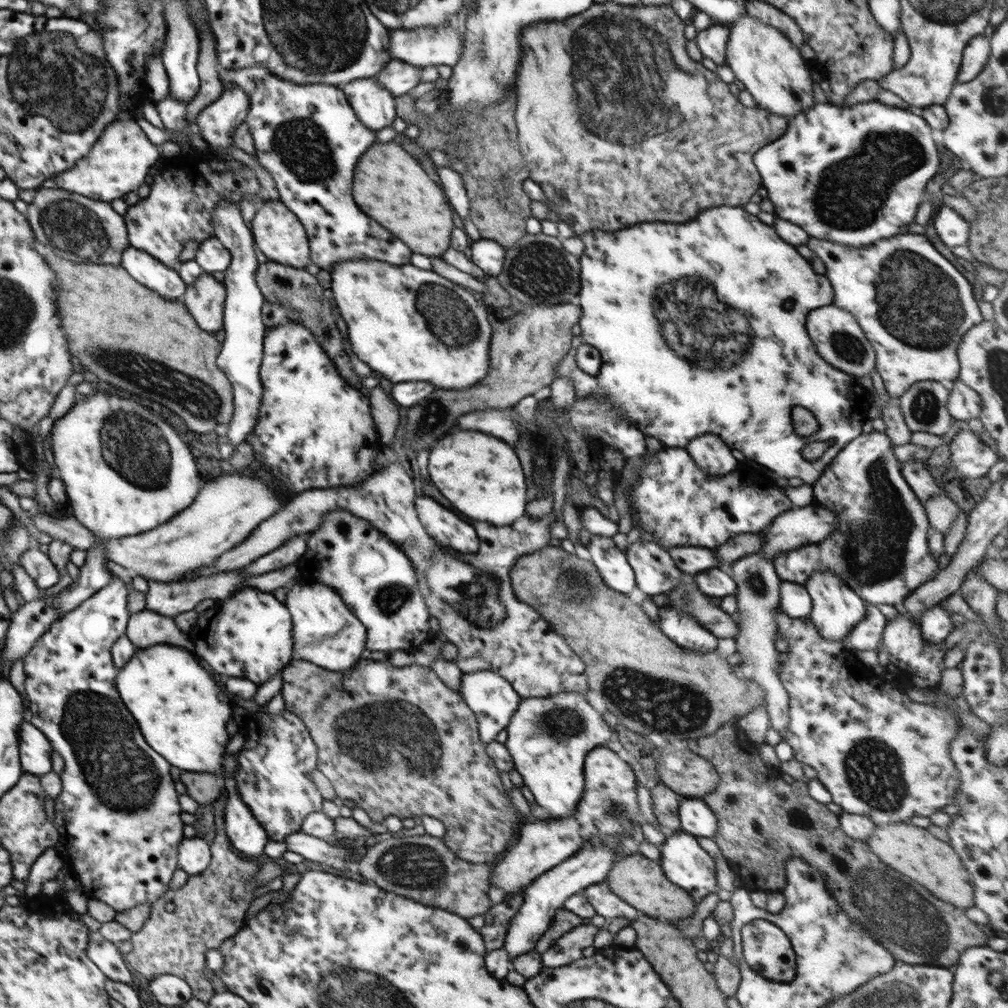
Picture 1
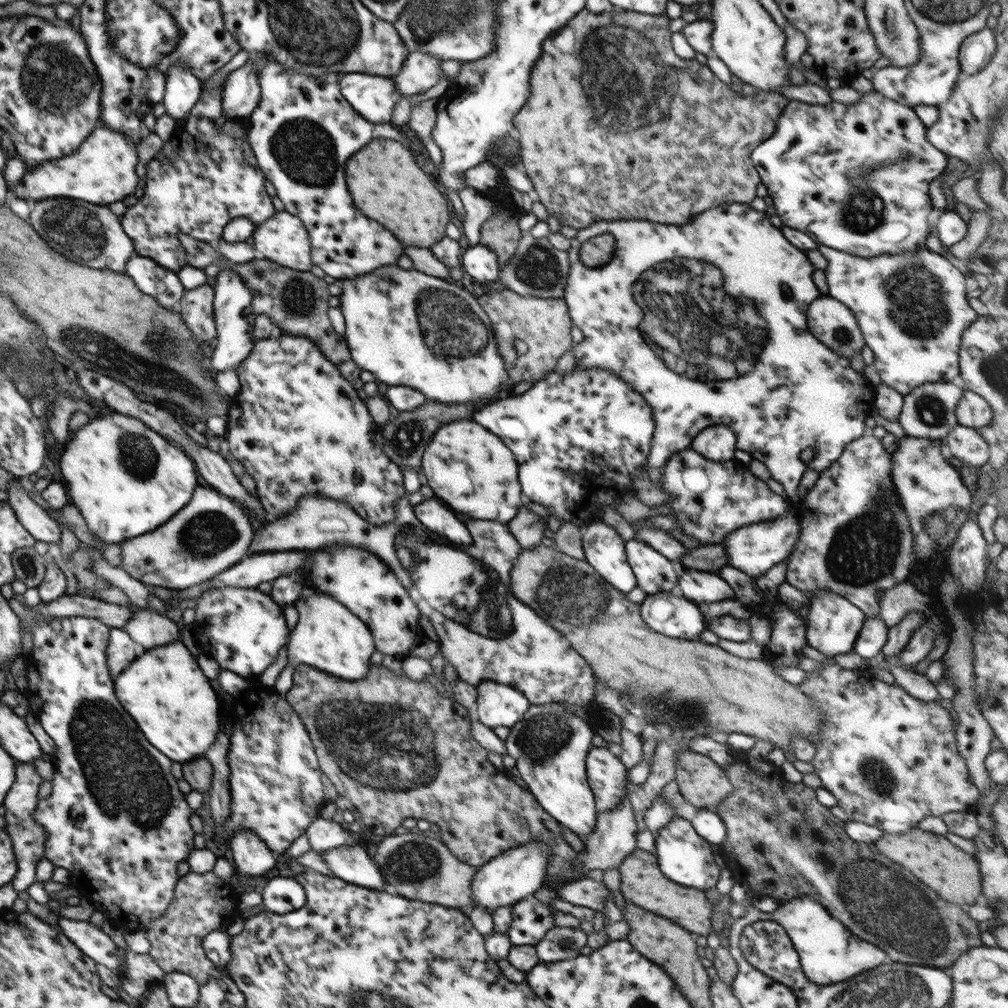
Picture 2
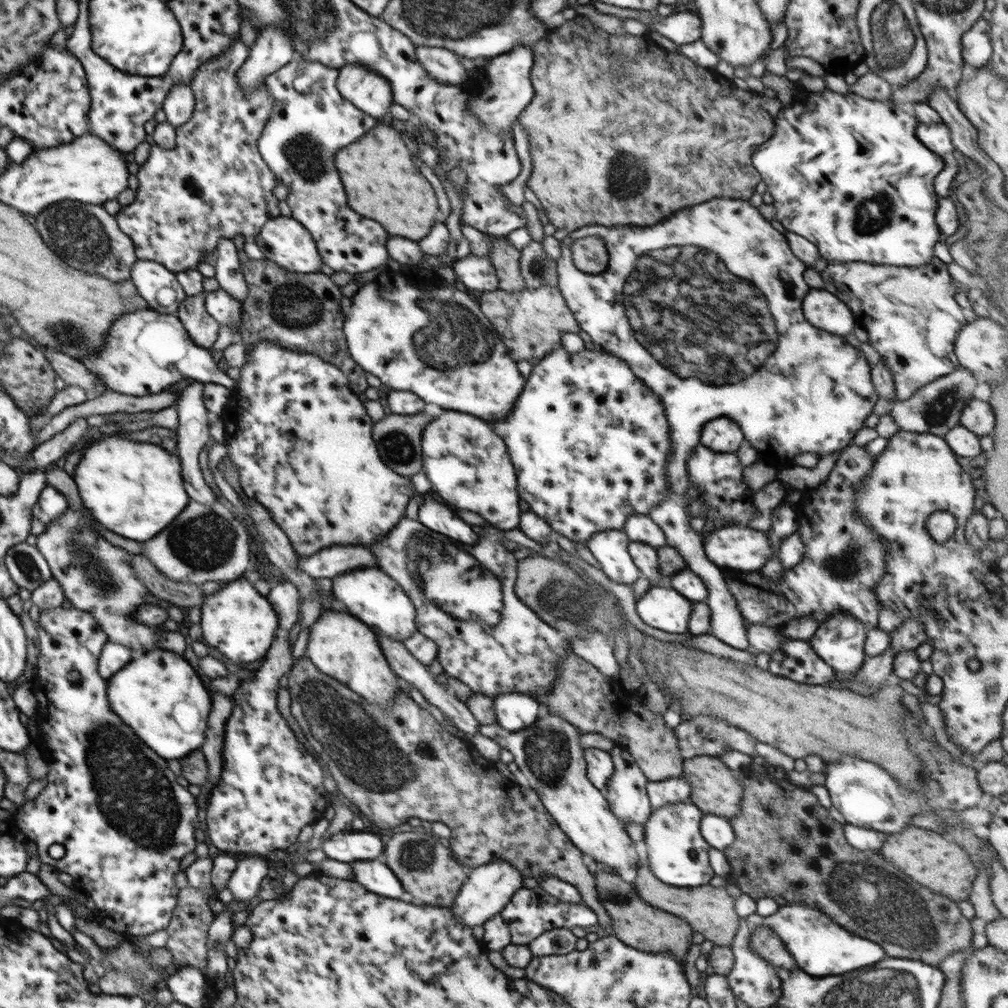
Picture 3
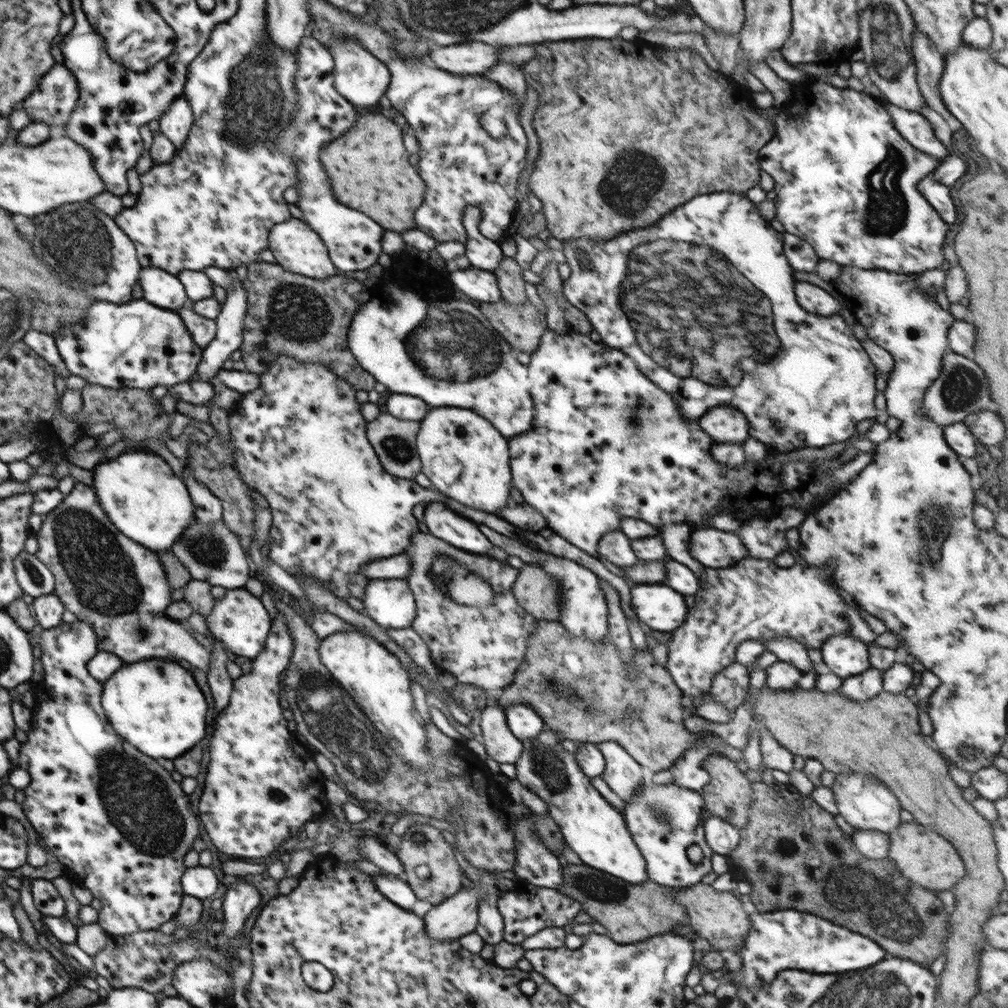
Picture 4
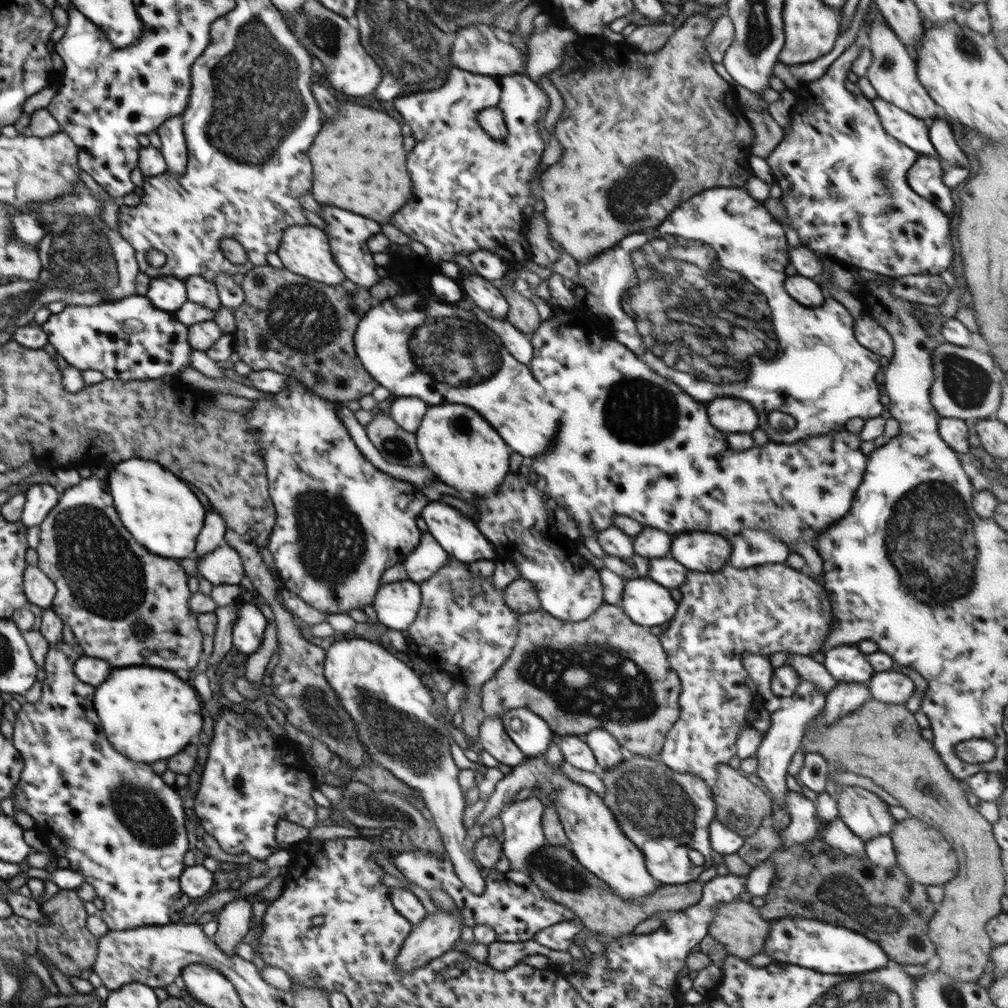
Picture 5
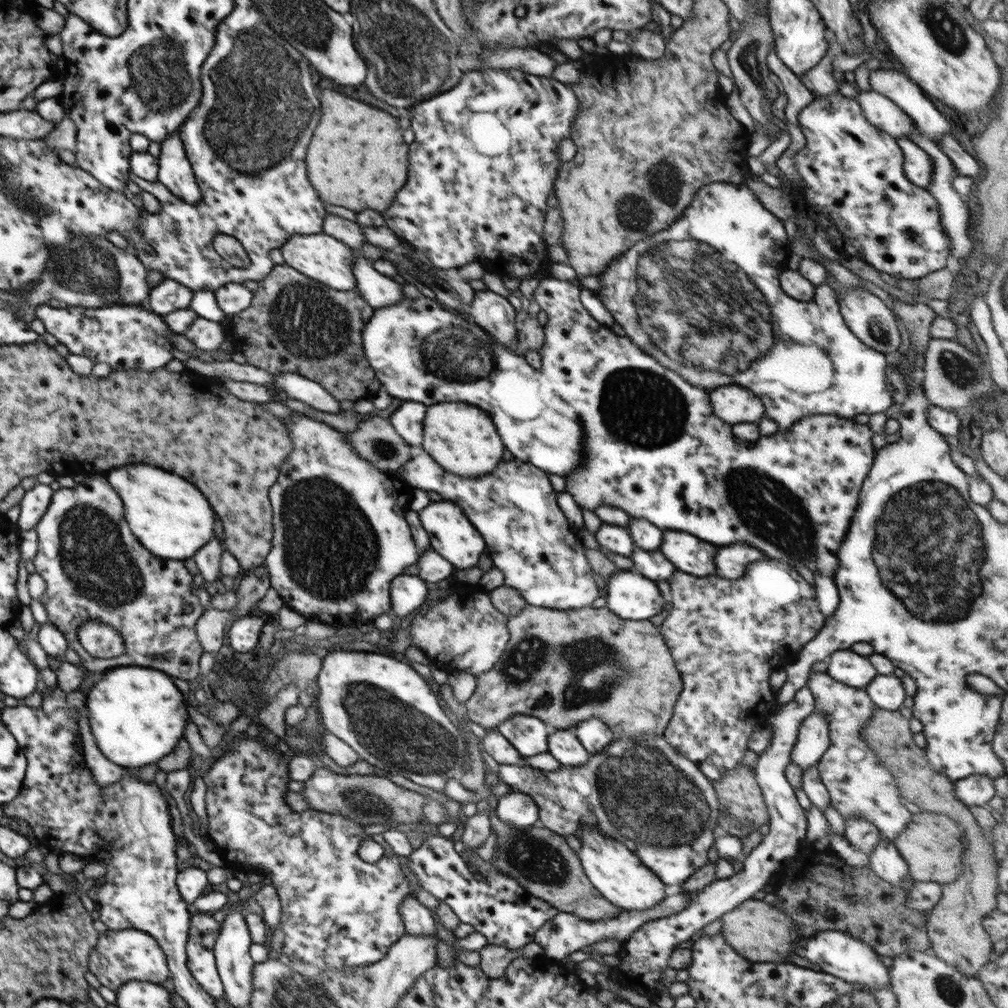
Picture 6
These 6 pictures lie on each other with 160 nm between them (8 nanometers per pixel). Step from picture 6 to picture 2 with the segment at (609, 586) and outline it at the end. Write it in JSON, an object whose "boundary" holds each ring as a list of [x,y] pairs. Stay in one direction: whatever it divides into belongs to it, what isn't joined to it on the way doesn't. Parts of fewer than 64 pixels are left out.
{"boundary":[[[676,591],[647,595],[640,606],[642,620],[670,638],[699,640],[707,628],[702,607]]]}

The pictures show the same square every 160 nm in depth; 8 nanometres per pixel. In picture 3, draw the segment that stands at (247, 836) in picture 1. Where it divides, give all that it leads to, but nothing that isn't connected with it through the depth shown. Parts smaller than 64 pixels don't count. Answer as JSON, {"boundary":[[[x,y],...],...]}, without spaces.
{"boundary":[[[246,855],[237,861],[237,869],[232,873],[227,888],[235,902],[252,903],[261,888],[262,878],[268,874],[269,861],[262,855]]]}

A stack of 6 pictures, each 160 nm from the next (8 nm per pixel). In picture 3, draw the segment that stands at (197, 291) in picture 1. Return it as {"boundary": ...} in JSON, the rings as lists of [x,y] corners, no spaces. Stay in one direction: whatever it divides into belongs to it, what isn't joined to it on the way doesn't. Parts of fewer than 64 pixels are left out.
{"boundary":[[[187,296],[180,304],[176,316],[188,332],[190,339],[200,347],[212,348],[218,340],[218,332],[221,325],[206,312],[204,308],[204,296]]]}

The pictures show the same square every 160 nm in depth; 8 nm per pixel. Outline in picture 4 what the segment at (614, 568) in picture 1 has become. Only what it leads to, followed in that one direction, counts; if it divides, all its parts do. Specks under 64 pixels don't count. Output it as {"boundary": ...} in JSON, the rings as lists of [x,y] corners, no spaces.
{"boundary":[[[620,530],[603,534],[598,541],[597,552],[620,569],[634,566],[637,561],[632,551],[631,539]]]}

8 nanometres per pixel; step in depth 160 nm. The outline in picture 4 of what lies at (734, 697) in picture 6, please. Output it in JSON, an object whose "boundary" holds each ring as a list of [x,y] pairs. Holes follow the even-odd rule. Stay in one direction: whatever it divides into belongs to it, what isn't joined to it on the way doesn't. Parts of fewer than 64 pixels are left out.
{"boundary":[[[748,557],[726,568],[705,567],[703,578],[698,578],[699,589],[694,596],[696,606],[689,609],[684,622],[671,633],[672,638],[667,644],[669,653],[665,667],[683,692],[684,705],[693,706],[690,698],[694,700],[709,695],[713,678],[737,660],[736,647],[745,640],[757,640],[765,646],[770,639],[790,637],[806,648],[819,649],[829,636],[849,632],[867,644],[873,642],[877,634],[860,615],[863,608],[853,608],[844,601],[847,592],[834,582],[832,576],[830,565],[821,567],[797,562],[784,568],[778,567],[774,561]],[[699,730],[692,732],[697,738],[692,749],[684,752],[684,755],[674,763],[674,767],[656,773],[652,782],[654,785],[674,784],[692,791],[702,791],[706,784],[710,783],[710,775],[704,769],[704,762],[710,756],[720,756],[714,749],[713,738],[718,737],[711,730]]]}

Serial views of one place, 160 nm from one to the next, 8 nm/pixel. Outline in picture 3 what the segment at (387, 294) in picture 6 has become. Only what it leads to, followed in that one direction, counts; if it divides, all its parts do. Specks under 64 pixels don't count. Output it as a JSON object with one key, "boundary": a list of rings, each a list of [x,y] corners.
{"boundary":[[[297,56],[289,64],[267,76],[264,83],[267,92],[273,98],[273,109],[257,140],[257,147],[269,169],[279,182],[288,188],[289,194],[285,201],[291,208],[291,217],[298,219],[298,222],[313,236],[322,262],[335,272],[358,275],[386,265],[389,258],[386,248],[388,234],[378,222],[362,218],[348,208],[346,190],[334,166],[334,154],[340,148],[354,144],[358,138],[362,138],[366,130],[374,128],[377,119],[358,110],[340,94],[337,89],[338,75],[338,69]]]}

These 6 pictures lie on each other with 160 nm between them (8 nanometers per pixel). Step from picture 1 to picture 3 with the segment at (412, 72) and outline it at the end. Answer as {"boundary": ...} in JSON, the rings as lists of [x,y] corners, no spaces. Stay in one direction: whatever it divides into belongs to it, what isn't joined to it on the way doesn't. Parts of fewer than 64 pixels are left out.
{"boundary":[[[415,47],[417,61],[432,78],[448,85],[468,81],[467,70],[455,52],[438,47]]]}

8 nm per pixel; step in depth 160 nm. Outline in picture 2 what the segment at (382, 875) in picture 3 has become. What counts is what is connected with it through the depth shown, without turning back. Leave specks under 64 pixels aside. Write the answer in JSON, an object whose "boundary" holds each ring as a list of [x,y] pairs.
{"boundary":[[[342,845],[320,851],[319,855],[336,878],[378,892],[386,888],[381,869],[360,845]]]}

